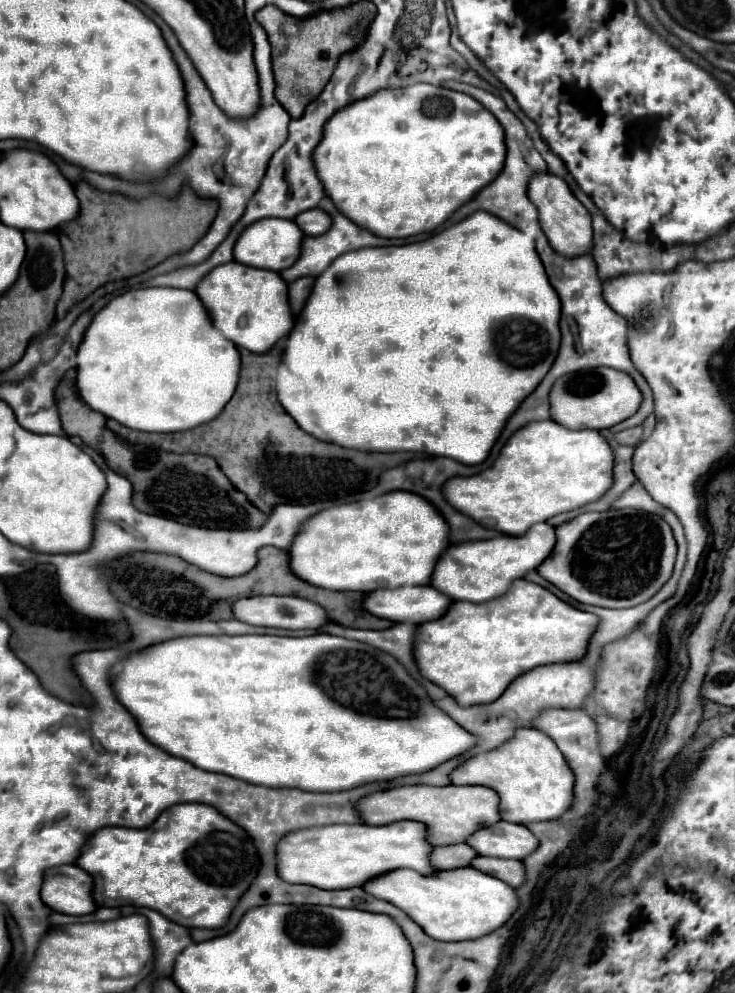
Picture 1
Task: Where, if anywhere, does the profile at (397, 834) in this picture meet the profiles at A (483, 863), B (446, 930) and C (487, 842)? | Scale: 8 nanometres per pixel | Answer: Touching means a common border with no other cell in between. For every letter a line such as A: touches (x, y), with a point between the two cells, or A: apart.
A: apart
B: touches (402, 868)
C: apart

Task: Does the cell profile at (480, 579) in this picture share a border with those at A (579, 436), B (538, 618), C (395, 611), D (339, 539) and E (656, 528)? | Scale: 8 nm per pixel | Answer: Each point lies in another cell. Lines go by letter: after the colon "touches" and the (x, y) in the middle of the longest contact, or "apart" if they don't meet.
A: touches (524, 533)
B: touches (491, 600)
C: touches (442, 592)
D: touches (437, 563)
E: touches (553, 547)

